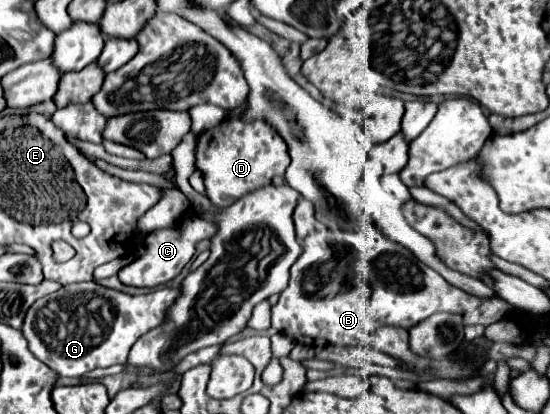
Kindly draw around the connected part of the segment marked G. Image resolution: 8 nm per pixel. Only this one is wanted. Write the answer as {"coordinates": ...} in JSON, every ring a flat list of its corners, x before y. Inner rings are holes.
{"coordinates":[[94,281,72,283,34,303,26,313,22,333,30,351,62,377,82,377,96,367,110,367,116,363,136,375,154,375,154,369,130,367,128,353,134,341,164,323,166,311,178,295,180,291,170,287,144,295,126,295]]}

